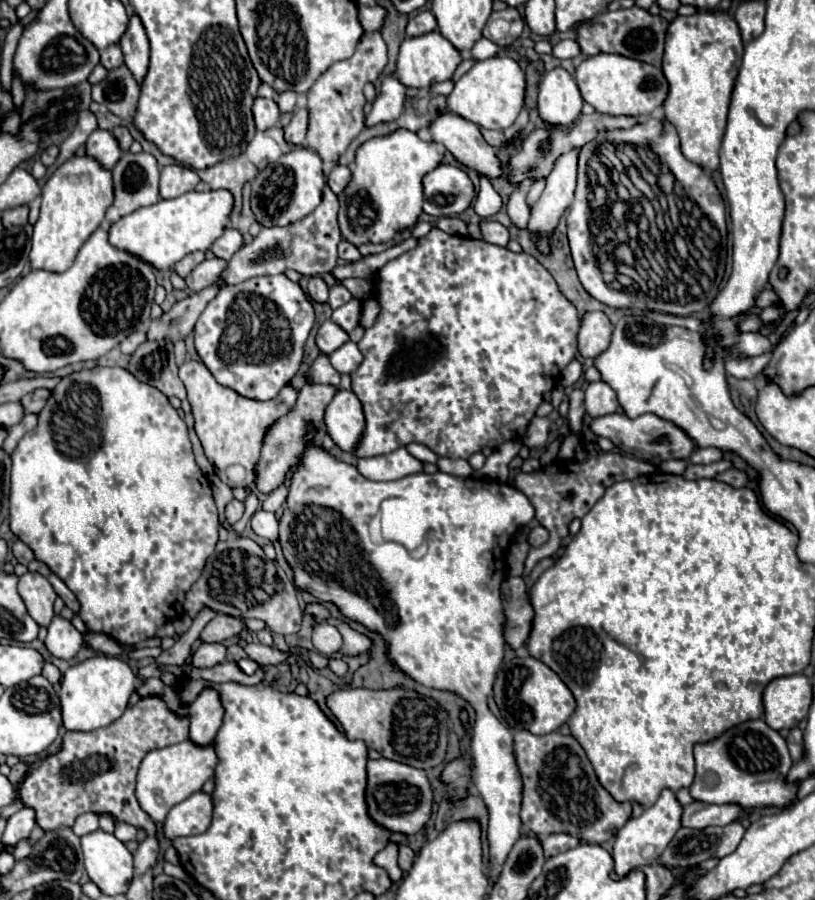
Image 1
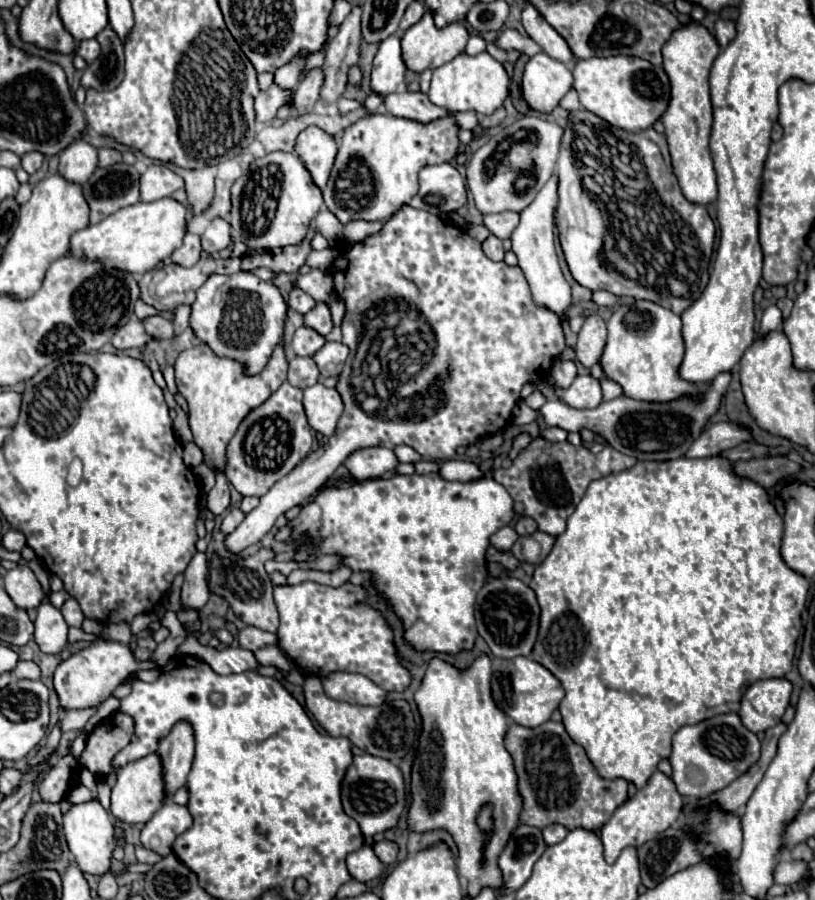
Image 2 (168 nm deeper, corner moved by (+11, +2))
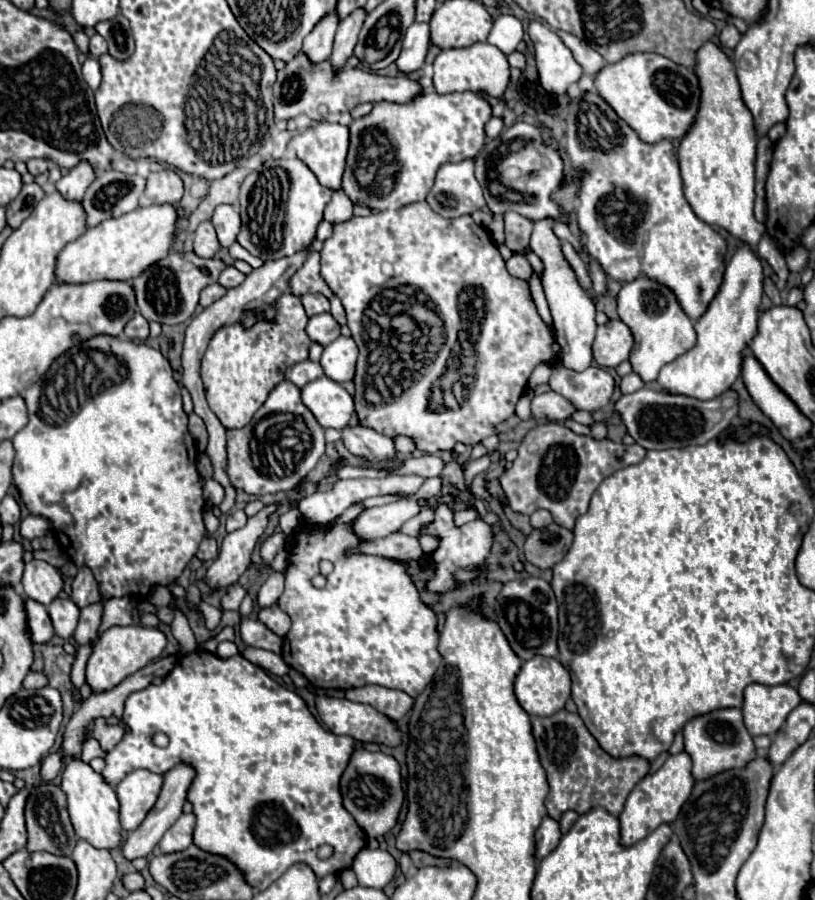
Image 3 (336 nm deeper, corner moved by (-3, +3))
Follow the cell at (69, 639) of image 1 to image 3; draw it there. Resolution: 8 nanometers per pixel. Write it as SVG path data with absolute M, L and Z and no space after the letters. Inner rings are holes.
M55 598L55 602L49 604L47 612L51 616L55 636L69 640L75 634L79 622L79 608L69 598Z

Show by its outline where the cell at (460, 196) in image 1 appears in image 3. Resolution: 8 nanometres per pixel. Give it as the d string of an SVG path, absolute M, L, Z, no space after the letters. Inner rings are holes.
M473 160L443 164L437 170L427 204L443 218L457 218L481 210L485 200L479 182L473 176Z

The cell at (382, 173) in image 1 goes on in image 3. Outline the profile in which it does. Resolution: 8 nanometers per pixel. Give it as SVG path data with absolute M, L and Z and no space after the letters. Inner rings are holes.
M425 92L425 96L415 98L409 104L393 104L393 102L377 102L373 112L353 120L351 144L347 154L347 168L343 174L343 192L351 198L355 206L367 206L375 212L383 212L391 206L407 206L411 202L421 202L429 194L435 178L435 170L447 162L461 162L467 158L475 158L485 142L483 126L491 118L491 106L485 96L475 92L463 94L435 94Z

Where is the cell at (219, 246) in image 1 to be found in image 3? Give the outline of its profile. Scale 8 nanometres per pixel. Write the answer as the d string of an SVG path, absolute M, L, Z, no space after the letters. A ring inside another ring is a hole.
M227 204L217 206L211 222L213 222L213 226L215 226L219 244L221 244L223 248L229 248L229 246L237 240L237 234L239 234L239 230L241 230L239 212L237 212L235 208L227 206Z

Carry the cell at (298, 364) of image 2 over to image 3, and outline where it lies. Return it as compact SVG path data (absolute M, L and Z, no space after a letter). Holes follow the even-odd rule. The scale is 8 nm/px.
M303 360L303 362L295 364L295 366L291 366L285 376L287 376L287 380L291 380L291 382L297 384L299 388L303 388L305 384L309 384L309 382L321 378L321 376L323 376L323 368L321 368L319 362Z

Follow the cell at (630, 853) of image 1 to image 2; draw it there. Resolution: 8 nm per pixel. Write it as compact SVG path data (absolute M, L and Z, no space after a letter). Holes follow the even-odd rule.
M655 771L647 785L643 789L639 789L631 799L627 799L621 807L617 807L617 811L613 813L613 817L603 825L601 829L601 839L605 845L605 861L607 863L615 863L615 859L619 857L619 853L633 845L633 847L641 847L645 841L655 839L661 831L665 831L667 827L671 827L677 817L683 811L683 797L679 795L675 783L661 771Z

